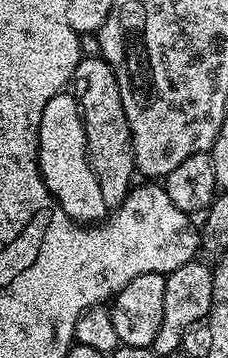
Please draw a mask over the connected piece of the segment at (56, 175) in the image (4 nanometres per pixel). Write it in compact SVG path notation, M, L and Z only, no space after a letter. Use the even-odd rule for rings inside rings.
M70 92L57 93L44 107L40 120L40 147L38 149L41 176L53 194L56 204L67 211L70 218L84 225L102 222L109 213L103 200L98 180L89 163L86 143L85 123L81 119L81 109L77 98Z

